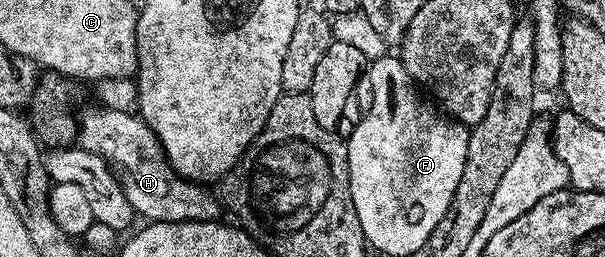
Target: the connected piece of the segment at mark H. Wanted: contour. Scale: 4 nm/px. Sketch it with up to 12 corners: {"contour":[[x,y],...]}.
{"contour":[[94,105],[77,143],[102,155],[134,214],[214,222],[206,186],[176,176],[146,122]]}

